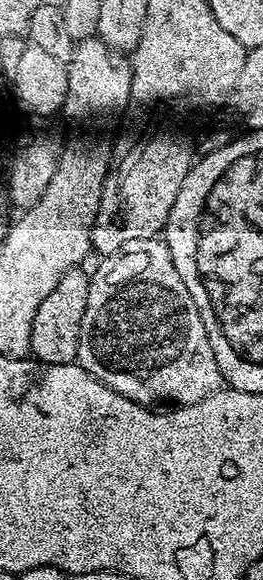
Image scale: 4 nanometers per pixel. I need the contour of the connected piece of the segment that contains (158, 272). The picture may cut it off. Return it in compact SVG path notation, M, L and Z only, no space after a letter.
M159 236L150 239L133 239L131 243L122 243L118 251L107 254L104 261L96 270L90 273L90 299L86 299L86 315L82 315L82 331L78 339L78 355L76 361L94 379L98 379L106 387L118 391L131 401L137 401L139 405L155 406L155 401L169 401L172 407L193 405L210 395L214 395L225 384L223 375L220 374L218 359L214 359L214 347L210 347L210 339L206 335L206 323L202 323L202 315L198 315L198 307L194 307L194 299L190 299L190 291L186 291L186 283L182 283L182 275L178 275L178 267L174 267L174 259L170 255L168 246Z

